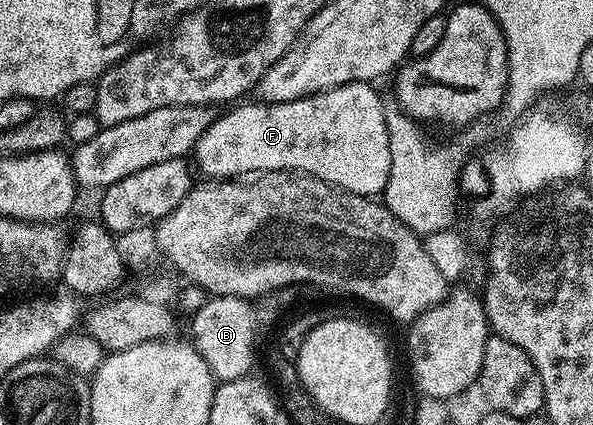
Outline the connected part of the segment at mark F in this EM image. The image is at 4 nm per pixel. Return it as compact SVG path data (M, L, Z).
M357 80L351 84L329 88L323 92L317 92L292 102L280 102L279 104L264 104L261 102L253 102L254 104L242 104L246 102L235 103L223 111L227 111L223 116L222 113L215 115L214 121L208 126L208 130L204 130L204 134L200 134L192 153L193 163L196 168L196 163L198 163L199 170L204 174L203 177L211 180L232 180L246 178L251 174L269 174L272 172L297 172L307 176L315 176L316 179L322 180L325 184L333 184L334 187L343 188L346 192L351 192L352 194L360 194L371 198L381 197L386 191L388 170L392 166L392 154L388 150L388 126L385 125L385 112L388 108L385 103L382 104L382 100L378 97L378 92L374 88L377 87L373 83Z

